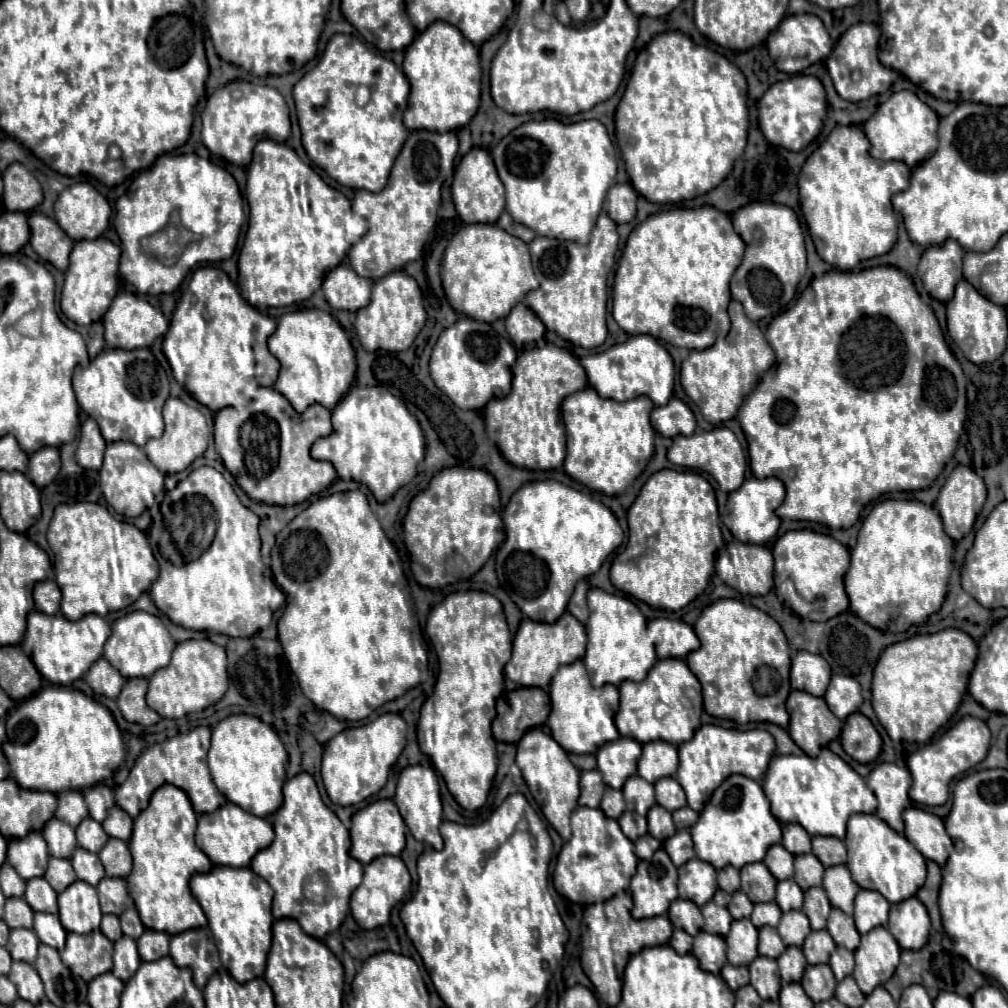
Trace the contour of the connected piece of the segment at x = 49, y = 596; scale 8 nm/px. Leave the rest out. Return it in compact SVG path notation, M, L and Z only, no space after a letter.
M48 579L44 583L38 583L34 591L34 601L36 601L38 611L48 613L48 615L58 615L60 613L60 589L56 581Z

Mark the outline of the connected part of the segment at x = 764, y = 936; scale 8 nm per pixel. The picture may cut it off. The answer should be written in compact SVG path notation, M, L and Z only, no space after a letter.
M762 927L760 929L760 943L758 943L758 953L764 957L772 957L776 959L778 955L782 955L786 951L780 935L776 929L772 927Z

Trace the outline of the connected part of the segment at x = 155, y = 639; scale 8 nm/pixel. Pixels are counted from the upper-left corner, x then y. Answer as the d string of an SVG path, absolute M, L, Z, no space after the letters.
M132 611L114 621L112 635L110 635L108 643L104 645L104 657L126 679L130 679L130 677L148 679L154 671L158 671L170 663L170 655L172 655L174 647L176 647L174 639L170 637L168 629L164 627L164 623L158 617L154 617L146 611Z

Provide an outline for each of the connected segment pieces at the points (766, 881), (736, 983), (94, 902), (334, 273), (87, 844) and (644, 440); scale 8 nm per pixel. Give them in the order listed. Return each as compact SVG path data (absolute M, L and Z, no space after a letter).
M748 863L742 867L742 891L752 899L752 903L774 901L776 879L764 867L764 863Z
M726 963L724 967L722 967L722 979L728 983L728 987L732 989L732 991L736 991L736 989L740 989L740 987L744 987L744 985L748 985L750 983L750 975L748 975L748 967L734 967L734 965L730 965L730 963Z
M84 881L72 883L58 895L60 923L66 931L88 933L100 929L100 905L96 889Z
M348 265L332 269L322 287L330 307L344 311L358 311L360 307L366 307L370 303L370 289L372 281L356 275L356 271Z
M90 817L84 819L84 823L80 823L80 827L76 827L76 837L78 837L80 847L84 847L92 853L98 853L104 847L104 843L108 841L108 835L104 833L102 825Z
M592 387L568 395L562 403L568 435L568 455L564 461L566 473L604 495L622 495L644 471L654 453L654 429L650 425L652 409L654 403L648 397L618 403L602 399Z

